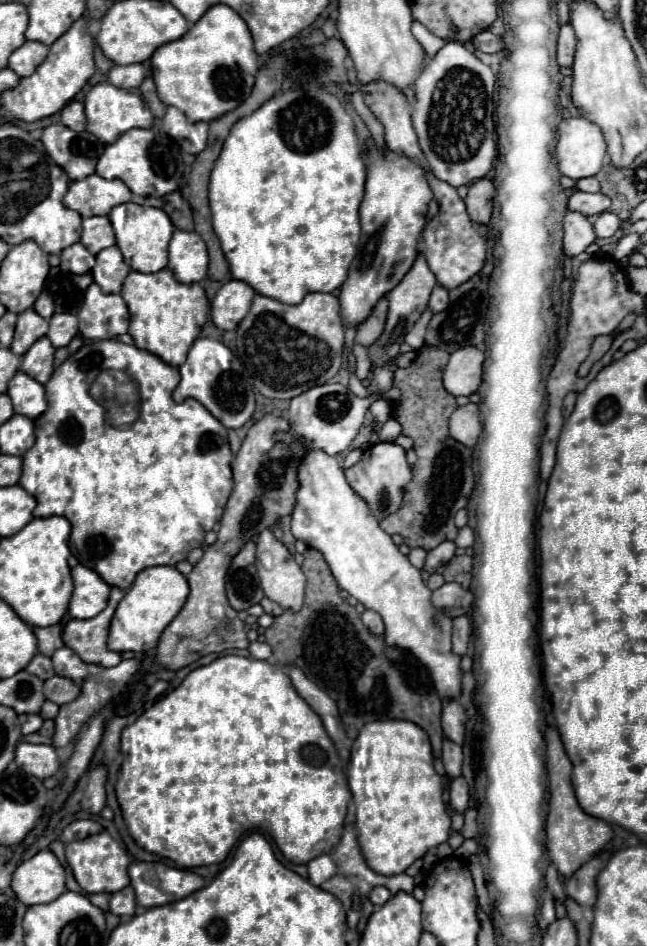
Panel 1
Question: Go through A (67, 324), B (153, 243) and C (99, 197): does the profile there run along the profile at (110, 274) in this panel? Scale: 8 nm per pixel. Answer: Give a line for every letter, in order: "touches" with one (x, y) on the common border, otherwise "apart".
A: apart
B: touches (123, 257)
C: apart

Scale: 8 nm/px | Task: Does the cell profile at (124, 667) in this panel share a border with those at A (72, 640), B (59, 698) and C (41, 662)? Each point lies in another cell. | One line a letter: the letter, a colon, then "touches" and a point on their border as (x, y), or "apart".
A: touches (92, 663)
B: touches (74, 683)
C: touches (52, 666)

